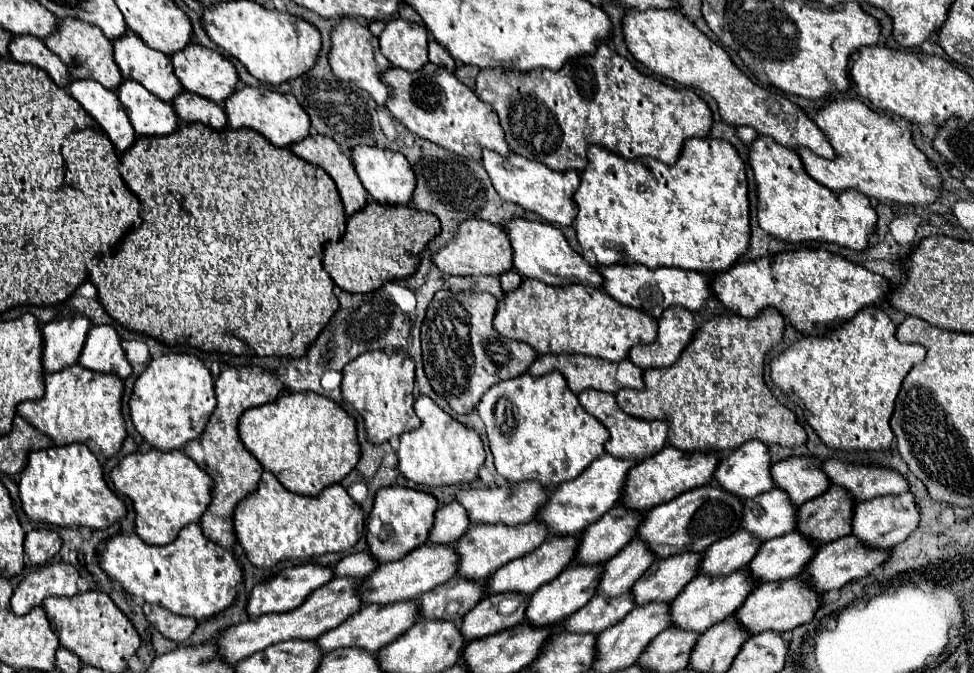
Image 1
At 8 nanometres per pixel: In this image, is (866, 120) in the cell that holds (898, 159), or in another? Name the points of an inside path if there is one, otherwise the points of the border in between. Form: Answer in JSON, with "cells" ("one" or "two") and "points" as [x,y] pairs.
{"cells":"one","points":[[886,151],[885,130]]}

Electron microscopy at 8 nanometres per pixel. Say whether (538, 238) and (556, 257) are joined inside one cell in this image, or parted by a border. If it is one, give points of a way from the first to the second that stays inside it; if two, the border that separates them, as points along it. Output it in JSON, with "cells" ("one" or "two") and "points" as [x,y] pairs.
{"cells":"one","points":[[552,260]]}

